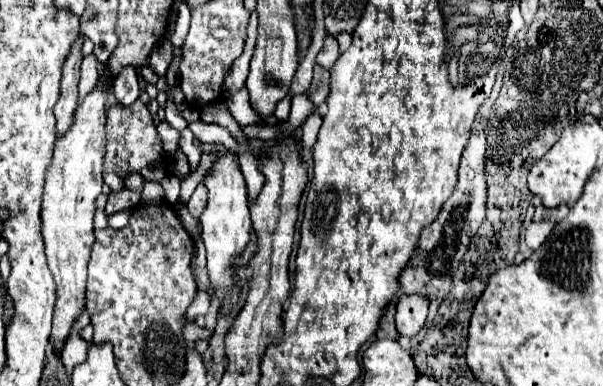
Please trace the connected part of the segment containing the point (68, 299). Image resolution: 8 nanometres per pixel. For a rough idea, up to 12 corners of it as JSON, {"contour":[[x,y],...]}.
{"contour":[[106,92],[54,144],[42,236],[58,286],[50,344],[62,354],[86,308]]}

